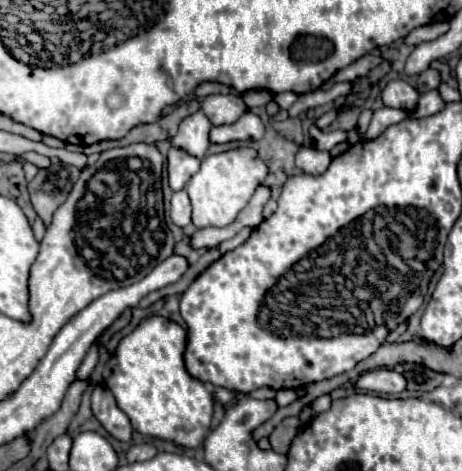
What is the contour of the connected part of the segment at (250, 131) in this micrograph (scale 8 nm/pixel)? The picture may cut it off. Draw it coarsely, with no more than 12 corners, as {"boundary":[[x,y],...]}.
{"boundary":[[250,110],[234,124],[212,126],[210,142],[260,140],[264,124]]}

